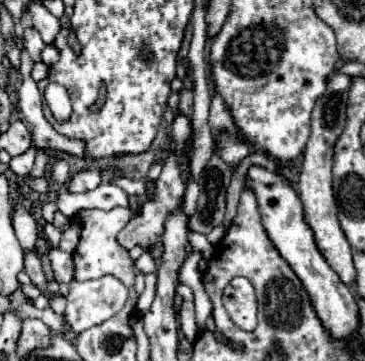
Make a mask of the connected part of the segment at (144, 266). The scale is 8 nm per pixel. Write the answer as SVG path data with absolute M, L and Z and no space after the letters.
M144 252L144 254L142 254L138 260L136 260L134 268L136 268L136 272L144 272L144 274L154 272L154 270L156 270L156 262L154 262L152 252Z

